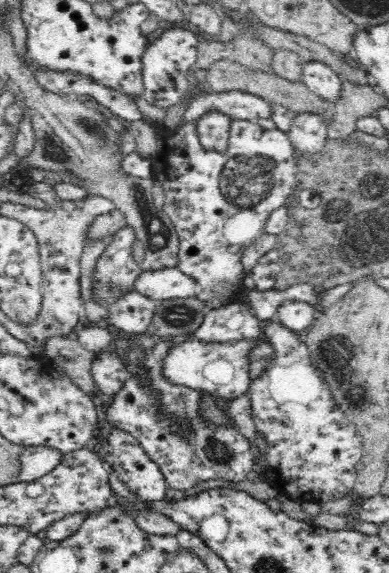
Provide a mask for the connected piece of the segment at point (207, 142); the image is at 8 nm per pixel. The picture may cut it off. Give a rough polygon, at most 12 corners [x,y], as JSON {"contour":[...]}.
{"contour":[[215,110],[195,123],[202,147],[224,152],[231,118]]}

